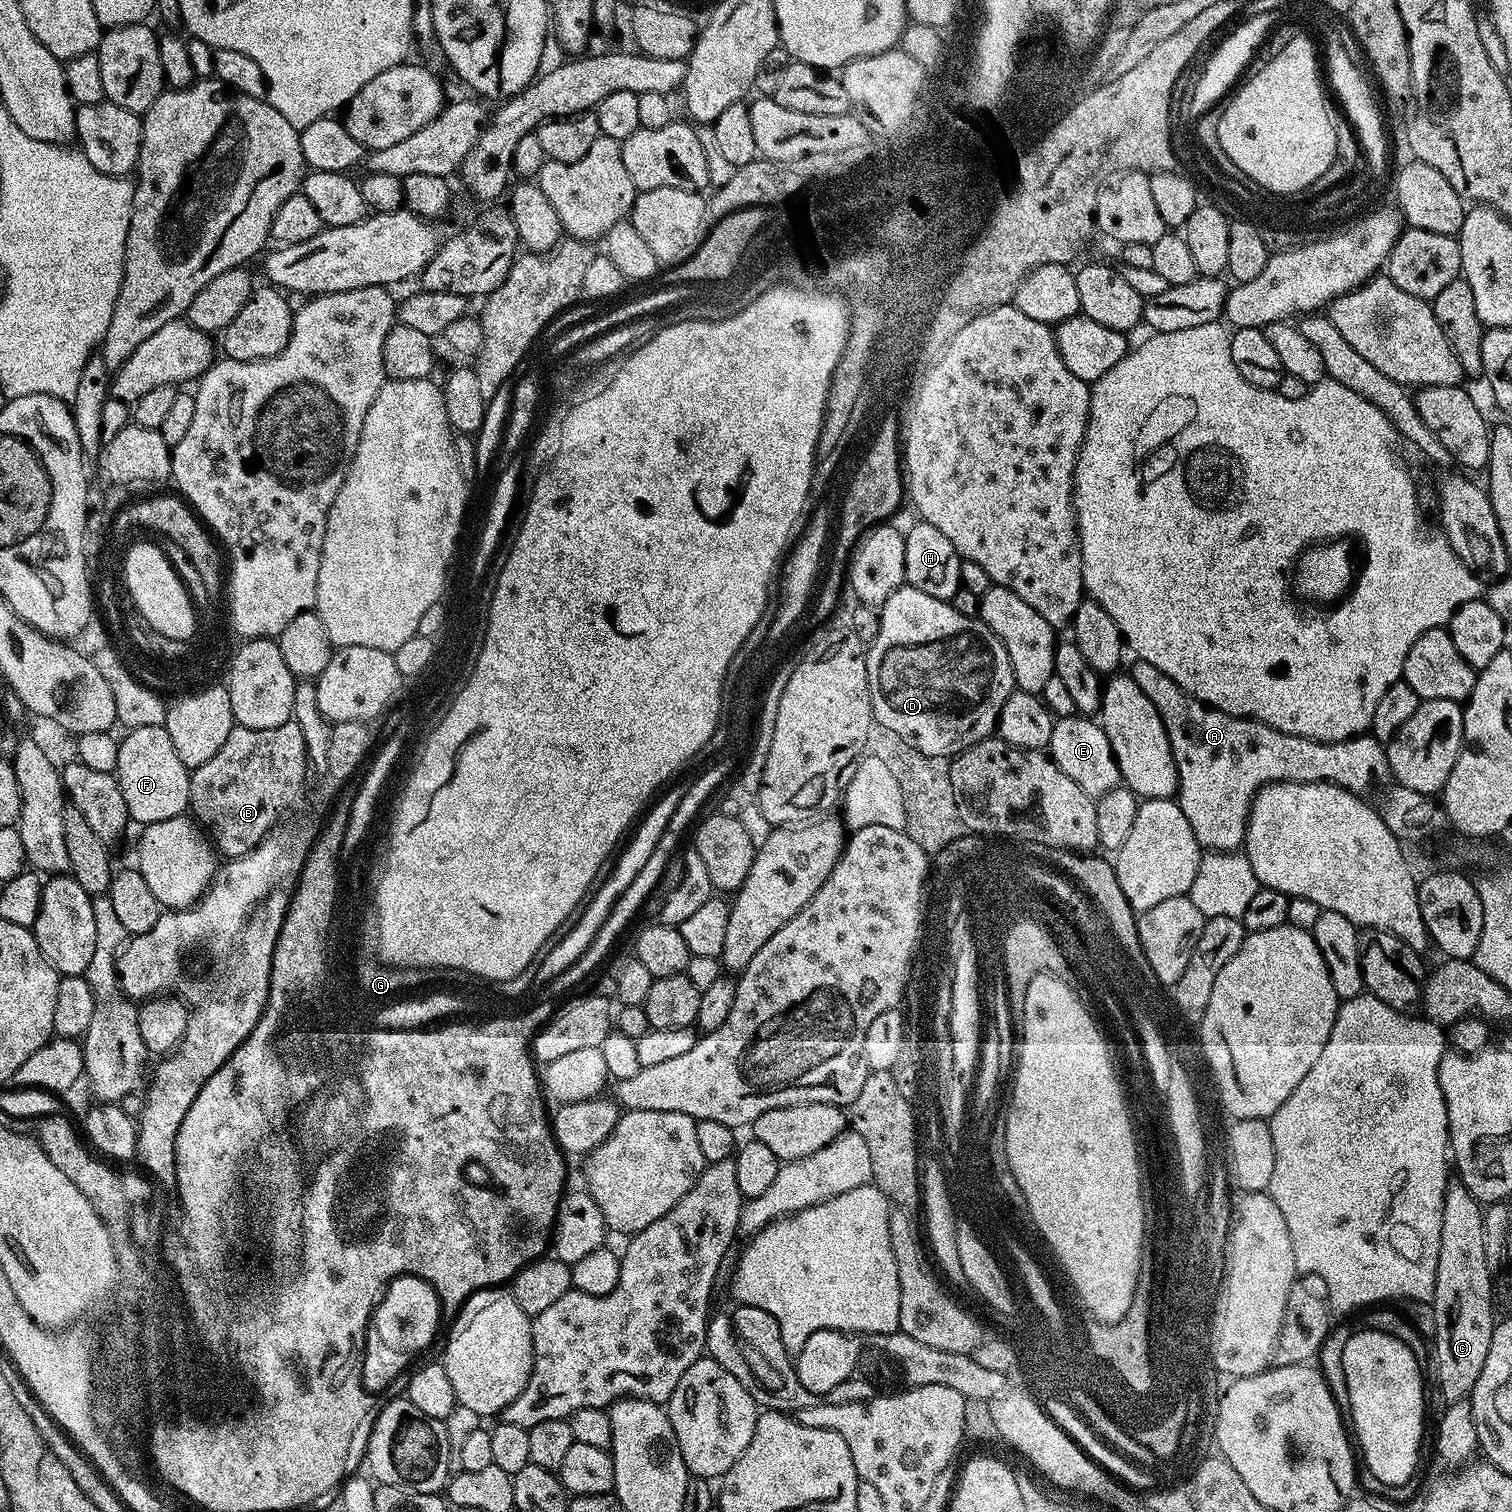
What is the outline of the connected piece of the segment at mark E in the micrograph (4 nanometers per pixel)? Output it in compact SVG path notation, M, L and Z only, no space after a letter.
M1079 714L1059 717L1052 725L1047 751L1062 774L1074 778L1074 782L1078 782L1078 786L1082 786L1082 790L1086 790L1090 797L1099 798L1121 783L1114 750L1110 750L1104 729L1095 719Z

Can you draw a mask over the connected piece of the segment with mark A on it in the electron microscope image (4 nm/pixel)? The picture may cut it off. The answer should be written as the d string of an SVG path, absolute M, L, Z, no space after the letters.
M1133 659L1130 675L1142 689L1142 694L1154 702L1158 714L1162 718L1162 726L1166 726L1166 734L1170 738L1170 750L1174 754L1174 762L1178 770L1178 803L1182 814L1186 814L1186 822L1190 822L1190 830L1194 830L1194 838L1201 849L1210 852L1235 852L1243 845L1248 815L1252 809L1252 799L1260 789L1274 782L1306 782L1307 784L1337 784L1357 794L1367 793L1367 788L1379 776L1387 777L1388 754L1385 745L1371 734L1353 736L1351 740L1339 740L1333 744L1323 744L1317 740L1307 740L1286 734L1282 730L1272 728L1247 716L1231 716L1209 704L1203 704L1194 698L1174 678L1166 678L1158 666L1150 666L1150 662Z

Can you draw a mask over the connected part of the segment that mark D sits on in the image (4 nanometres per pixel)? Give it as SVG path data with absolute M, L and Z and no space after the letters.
M901 586L897 592L890 594L890 598L886 598L886 602L878 613L880 618L878 634L866 648L868 653L866 670L868 671L873 721L895 732L899 737L912 741L918 751L928 756L951 758L957 756L959 752L965 752L970 746L989 739L997 731L1000 711L1006 698L1016 688L1010 658L1006 654L1006 646L1002 646L1002 642L993 634L990 626L977 617L958 614L958 610L954 610L954 606L949 601L930 598L930 594L922 594L922 590L911 586Z

